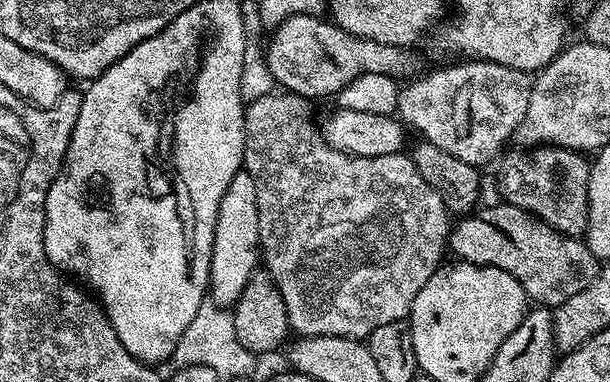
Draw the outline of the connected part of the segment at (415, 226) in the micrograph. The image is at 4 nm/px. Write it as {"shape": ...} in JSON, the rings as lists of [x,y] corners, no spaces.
{"shape":[[[289,93],[265,95],[246,107],[246,140],[242,162],[252,181],[256,181],[256,205],[260,213],[260,259],[272,281],[280,289],[280,297],[284,297],[290,329],[295,336],[327,335],[365,340],[382,325],[405,320],[409,316],[412,301],[416,301],[416,293],[424,289],[428,277],[432,277],[436,268],[443,266],[442,254],[447,254],[448,251],[452,215],[446,210],[440,193],[436,193],[436,189],[428,185],[428,181],[424,181],[409,154],[356,157],[338,151],[327,145],[325,134],[319,128],[318,131],[314,128],[313,121],[309,119],[310,107],[311,100]]]}

